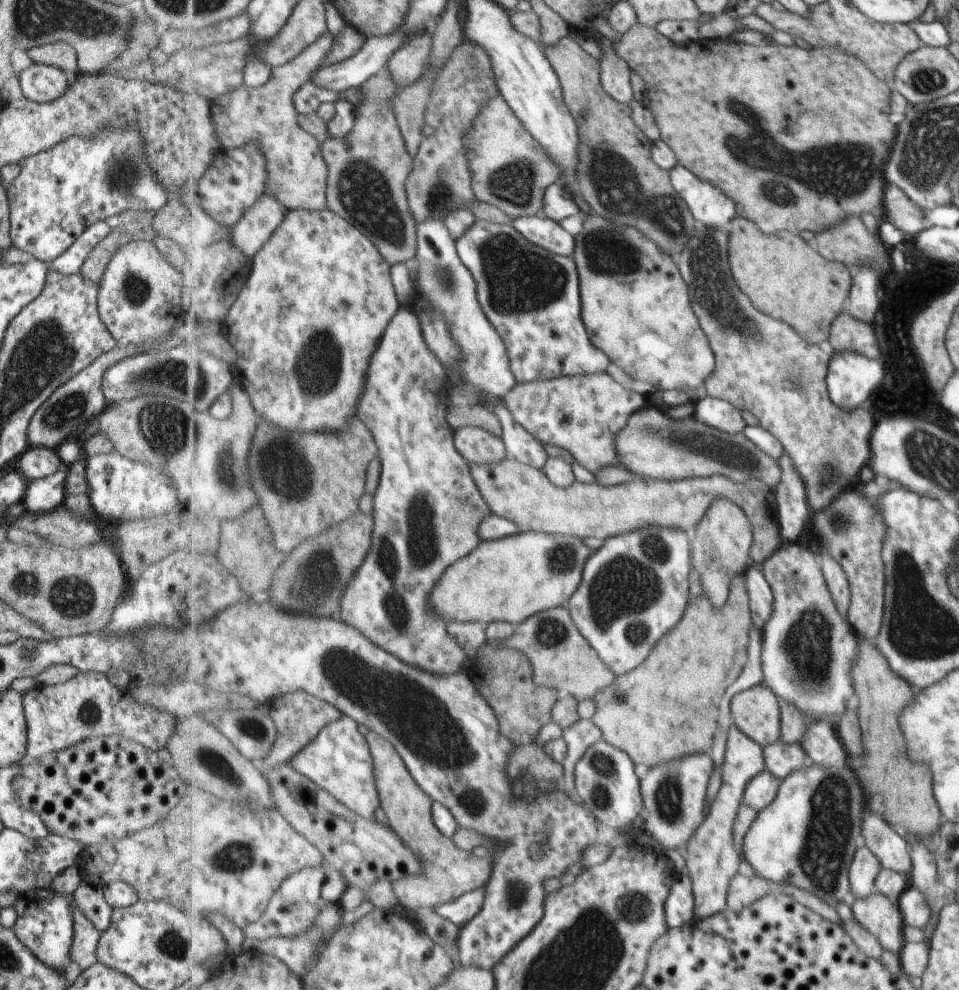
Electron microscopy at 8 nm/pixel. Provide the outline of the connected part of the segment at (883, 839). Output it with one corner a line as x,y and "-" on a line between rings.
868,814
863,817
862,835
866,838
864,846
877,857
883,869
909,874
911,859
907,840
895,832
889,820

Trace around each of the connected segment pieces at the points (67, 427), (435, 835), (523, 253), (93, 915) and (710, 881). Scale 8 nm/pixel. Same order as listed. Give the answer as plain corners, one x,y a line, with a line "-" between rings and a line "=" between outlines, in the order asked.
126,344
122,347
115,347
109,350
109,352
98,356
97,359
88,364
83,370
80,370
67,382
58,386
50,394
50,398
43,402
43,404
40,404
34,415
29,419
26,428
28,451
35,447
55,450
61,443
61,440
65,436
69,436
75,428
83,426
89,418
96,418
106,406
100,387
103,372
106,371
108,366
119,362
123,357
130,357
139,352
143,352
142,347
137,347
136,345
=
368,729
365,738
374,756
375,786
381,802
379,807
391,830
397,833
422,864
422,872
390,882
398,904
420,913
452,903
460,896
485,887
492,875
493,854
489,852
484,857
477,857
471,851
455,846
455,842
437,828
432,815
434,800
414,780
395,745
372,729
=
476,219
474,225
455,240
461,260
475,277
481,308
503,339
512,373
519,383
592,375
609,368
610,356
595,346
582,317
582,291
574,257
565,258
532,243
512,223
=
80,881
71,893
76,905
85,913
100,933
110,923
112,908
105,902
101,887
92,887
=
735,723
731,725
726,748
726,761
721,772
722,783
720,790
710,807
710,812
706,819
697,827
690,843
687,846
686,861
688,866
687,874
692,878
694,888
694,916
698,921
711,919
720,912
729,908
727,893
731,879
734,878
741,868
743,862
743,852
734,841
734,824
738,815
739,807
744,802
744,792
747,783
760,772
766,769
766,755
764,748
756,740
753,740
746,732
743,732

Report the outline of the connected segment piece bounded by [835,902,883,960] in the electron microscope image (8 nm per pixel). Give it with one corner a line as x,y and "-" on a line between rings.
839,902
839,904
835,906
835,910
838,910
839,926
843,928
847,934
851,935
851,940
854,941
859,950
868,957
879,960
881,952
883,951
882,945
877,938
854,919
851,906

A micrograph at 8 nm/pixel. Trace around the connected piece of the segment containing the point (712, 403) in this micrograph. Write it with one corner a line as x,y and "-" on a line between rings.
715,397
703,398
697,404
695,418
709,427
728,433
744,432
748,426
740,408
728,400

